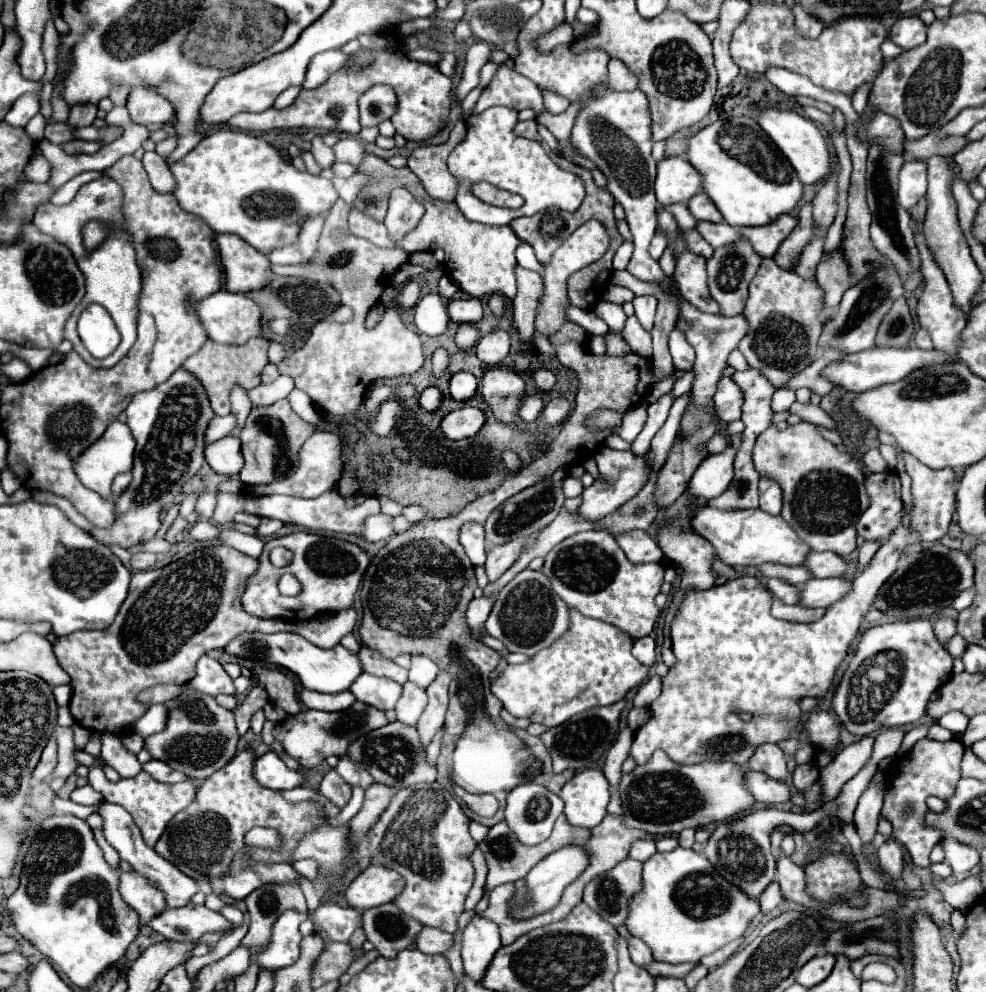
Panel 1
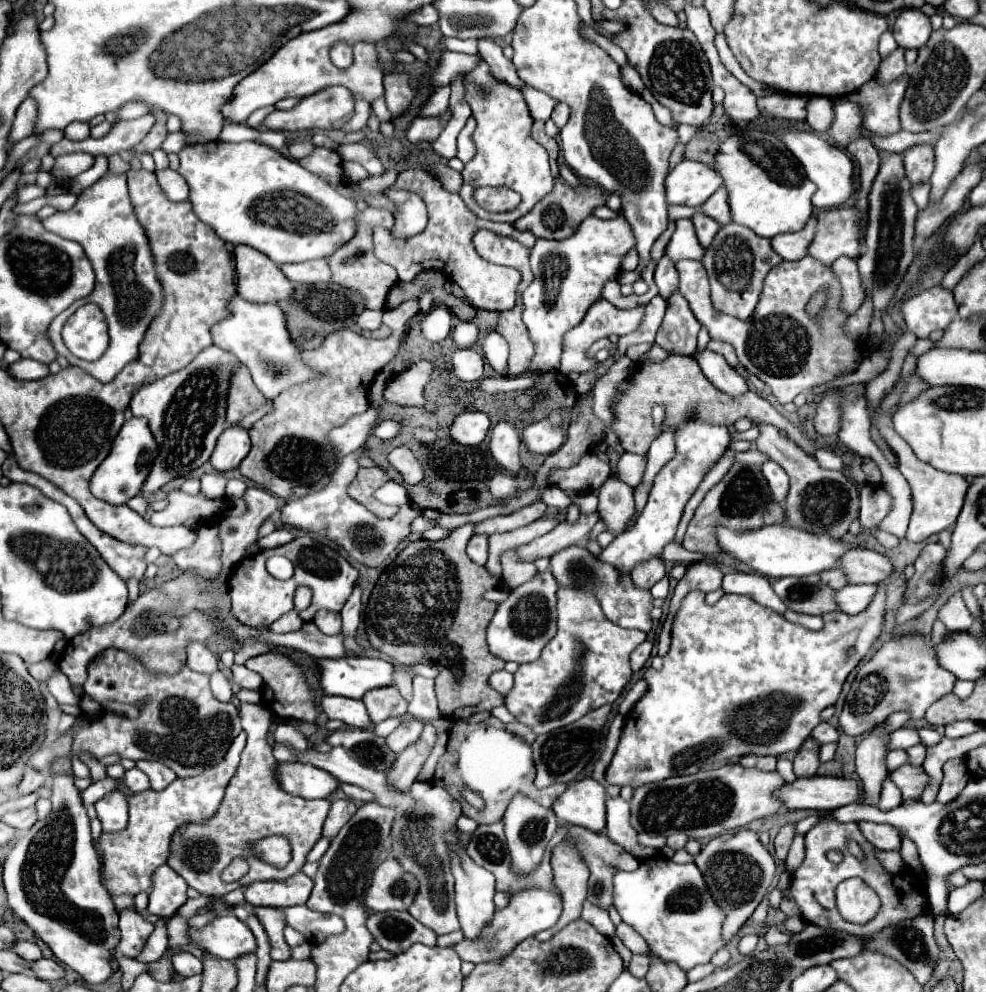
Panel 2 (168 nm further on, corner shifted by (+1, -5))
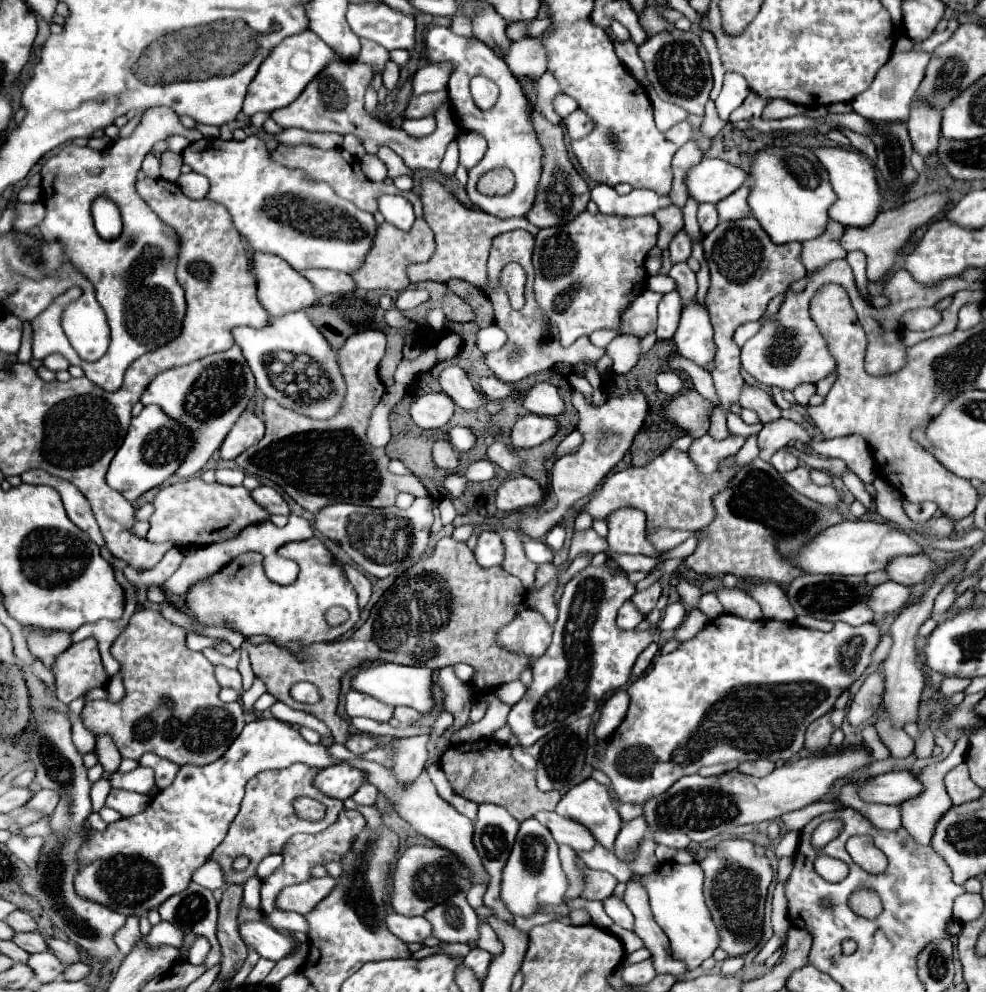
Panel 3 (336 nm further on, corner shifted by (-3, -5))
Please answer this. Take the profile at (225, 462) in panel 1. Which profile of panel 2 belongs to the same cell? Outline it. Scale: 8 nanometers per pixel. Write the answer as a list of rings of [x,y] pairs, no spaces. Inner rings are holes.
[[[226,428],[224,434],[216,442],[216,448],[210,456],[210,464],[218,472],[228,472],[228,470],[238,468],[248,452],[250,452],[248,430],[244,430],[244,428]]]

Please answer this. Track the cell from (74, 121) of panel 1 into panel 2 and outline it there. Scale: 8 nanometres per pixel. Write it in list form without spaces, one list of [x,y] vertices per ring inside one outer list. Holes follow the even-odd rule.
[[[72,122],[66,126],[64,134],[70,138],[70,140],[84,140],[90,136],[90,124],[88,122]]]

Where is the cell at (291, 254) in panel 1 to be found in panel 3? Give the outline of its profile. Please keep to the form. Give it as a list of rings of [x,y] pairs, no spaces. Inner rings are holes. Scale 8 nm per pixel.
[[[304,270],[302,276],[306,276],[314,288],[320,294],[344,294],[356,290],[356,284],[350,274],[334,272],[334,270]]]

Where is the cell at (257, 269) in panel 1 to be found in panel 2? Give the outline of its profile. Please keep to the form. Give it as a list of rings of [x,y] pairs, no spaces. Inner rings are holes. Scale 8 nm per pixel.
[[[234,246],[238,296],[250,302],[278,302],[294,292],[294,284],[262,252],[250,246]]]

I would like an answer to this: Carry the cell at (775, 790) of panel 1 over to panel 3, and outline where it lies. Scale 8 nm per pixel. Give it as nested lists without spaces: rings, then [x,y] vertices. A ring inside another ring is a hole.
[[[888,772],[866,782],[860,790],[862,800],[878,804],[902,804],[922,794],[922,782],[912,772]]]

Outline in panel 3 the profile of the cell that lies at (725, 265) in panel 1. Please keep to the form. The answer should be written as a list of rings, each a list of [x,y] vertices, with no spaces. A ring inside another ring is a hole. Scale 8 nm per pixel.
[[[742,218],[732,222],[720,222],[710,234],[702,240],[704,246],[704,258],[710,268],[710,288],[706,294],[706,308],[710,312],[710,320],[714,326],[714,342],[716,342],[716,370],[712,372],[712,380],[716,386],[716,392],[720,396],[722,406],[712,410],[710,418],[710,430],[708,434],[714,440],[724,440],[732,436],[726,426],[726,412],[730,410],[730,404],[738,400],[740,388],[742,388],[742,376],[740,376],[740,348],[734,344],[732,336],[738,326],[760,320],[760,316],[766,312],[768,302],[776,296],[788,290],[788,286],[800,278],[806,276],[806,268],[800,258],[802,244],[774,244],[770,236],[762,230],[760,222],[756,218]]]

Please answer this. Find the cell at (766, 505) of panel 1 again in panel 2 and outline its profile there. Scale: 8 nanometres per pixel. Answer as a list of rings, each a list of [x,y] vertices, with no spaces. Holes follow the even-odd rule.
[[[768,460],[762,464],[762,474],[766,476],[768,484],[770,484],[770,498],[774,502],[784,502],[786,498],[786,492],[788,492],[788,476],[782,468],[778,468],[776,462]]]

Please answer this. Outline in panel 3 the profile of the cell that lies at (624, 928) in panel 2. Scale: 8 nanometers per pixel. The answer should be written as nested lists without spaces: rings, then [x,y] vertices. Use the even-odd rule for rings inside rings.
[[[614,894],[608,896],[608,898],[604,900],[604,910],[606,910],[606,914],[608,914],[618,926],[632,930],[632,926],[634,926],[632,912],[630,912],[630,908],[626,906],[626,902],[624,902],[622,898],[618,898],[618,896],[614,896]]]

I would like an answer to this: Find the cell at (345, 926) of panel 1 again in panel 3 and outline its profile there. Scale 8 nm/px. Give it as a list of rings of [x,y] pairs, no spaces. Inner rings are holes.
[[[276,910],[270,916],[266,916],[266,922],[278,930],[286,930],[286,932],[308,932],[308,924],[306,918],[296,914],[296,912],[284,912],[284,910]]]

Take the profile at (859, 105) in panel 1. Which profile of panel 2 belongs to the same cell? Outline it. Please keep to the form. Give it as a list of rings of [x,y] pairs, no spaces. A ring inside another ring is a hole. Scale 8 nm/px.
[[[887,30],[881,37],[879,41],[878,51],[882,59],[887,57],[891,52],[893,52],[898,47],[896,41],[894,40],[893,33]]]

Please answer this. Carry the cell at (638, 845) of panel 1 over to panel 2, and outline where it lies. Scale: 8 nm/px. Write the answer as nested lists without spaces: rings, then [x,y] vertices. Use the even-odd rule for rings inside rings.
[[[608,798],[606,810],[608,810],[606,836],[610,836],[612,842],[620,844],[626,852],[634,854],[636,858],[650,858],[652,854],[656,854],[654,848],[646,848],[638,842],[638,834],[630,826],[630,804],[626,800]]]

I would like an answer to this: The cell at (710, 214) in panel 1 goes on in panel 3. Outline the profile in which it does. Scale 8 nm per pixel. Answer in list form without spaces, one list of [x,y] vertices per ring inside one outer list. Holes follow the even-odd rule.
[[[750,184],[748,188],[742,186],[738,188],[734,194],[730,194],[726,200],[720,200],[716,204],[718,208],[718,214],[720,214],[720,220],[740,220],[740,218],[746,218],[750,216],[750,206],[746,206],[746,198],[750,194]]]

